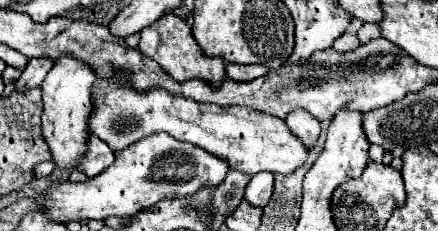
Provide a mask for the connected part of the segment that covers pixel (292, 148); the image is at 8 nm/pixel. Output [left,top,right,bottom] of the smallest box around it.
[89,67,309,175]

